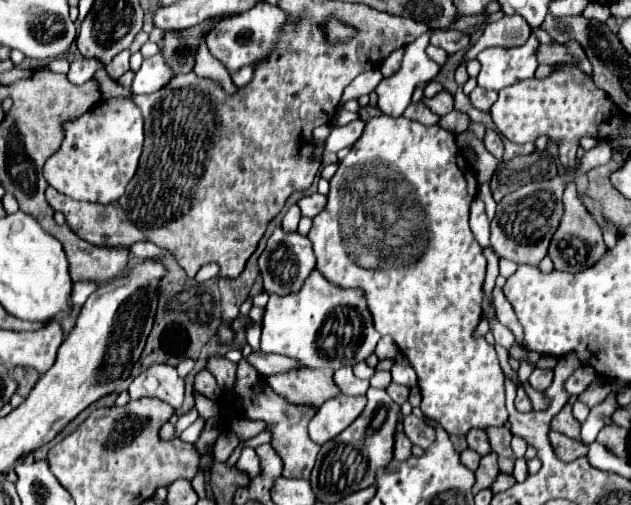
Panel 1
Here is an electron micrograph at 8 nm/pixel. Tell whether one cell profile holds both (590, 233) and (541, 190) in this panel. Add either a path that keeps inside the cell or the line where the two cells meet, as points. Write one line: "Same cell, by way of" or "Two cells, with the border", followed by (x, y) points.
Two cells, with the border (547, 256), (552, 237), (555, 236), (556, 231), (559, 229), (560, 221), (564, 218), (563, 192), (567, 180), (574, 180)

